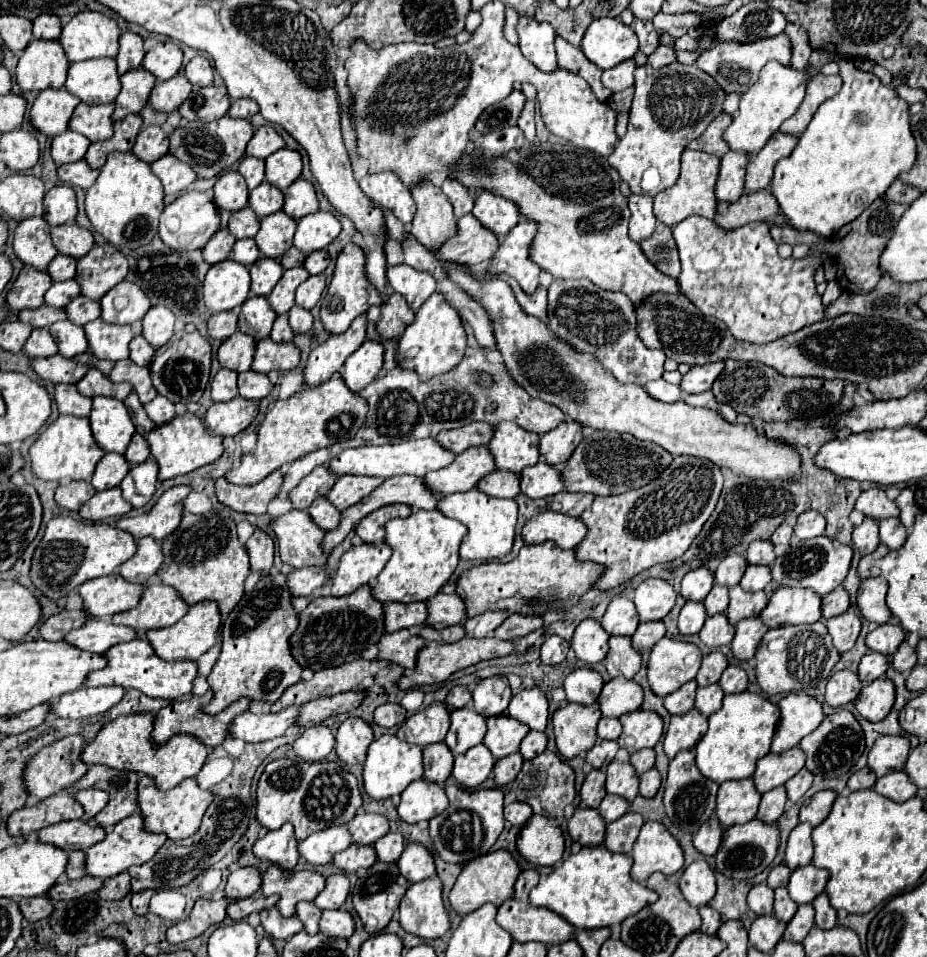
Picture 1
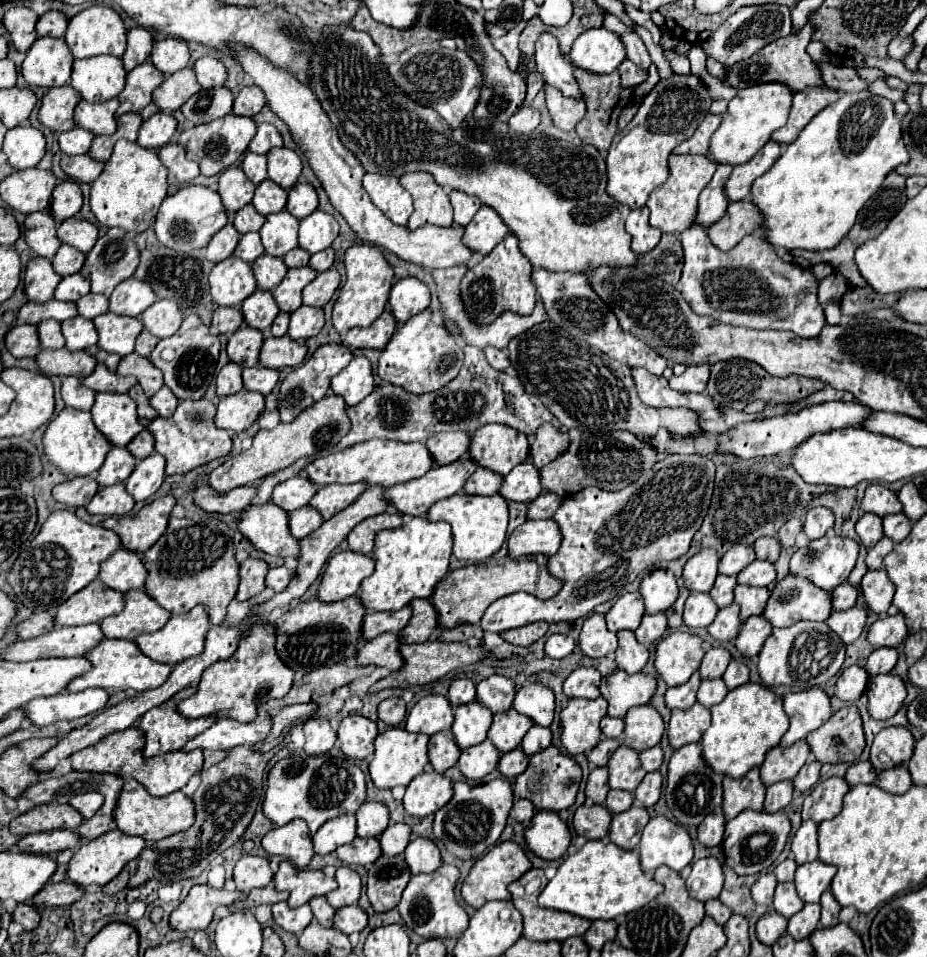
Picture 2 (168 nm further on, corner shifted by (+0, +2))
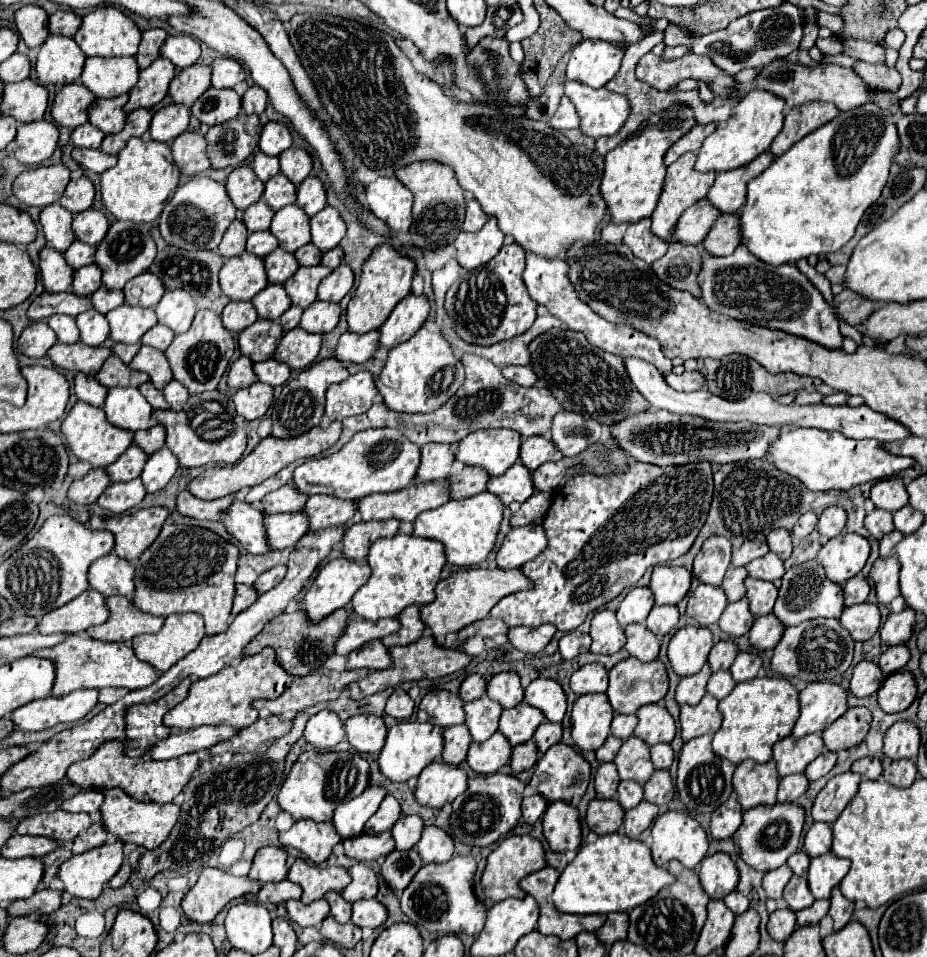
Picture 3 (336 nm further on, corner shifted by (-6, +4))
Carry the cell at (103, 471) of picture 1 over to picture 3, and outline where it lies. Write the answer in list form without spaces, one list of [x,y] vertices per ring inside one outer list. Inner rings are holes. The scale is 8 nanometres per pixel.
[[[131,444],[111,466],[107,466],[107,474],[111,482],[129,482],[141,474],[145,462],[147,454],[139,446]]]

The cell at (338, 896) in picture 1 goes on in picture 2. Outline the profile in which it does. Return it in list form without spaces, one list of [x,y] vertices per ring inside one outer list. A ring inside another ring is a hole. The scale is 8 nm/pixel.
[[[341,866],[337,868],[337,884],[339,888],[327,894],[327,902],[333,908],[343,908],[349,904],[357,904],[359,896],[361,896],[361,878],[355,870],[351,870],[349,866]]]

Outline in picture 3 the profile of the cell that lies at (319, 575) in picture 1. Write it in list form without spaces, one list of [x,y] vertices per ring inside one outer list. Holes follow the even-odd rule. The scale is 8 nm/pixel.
[[[273,566],[271,570],[263,572],[263,574],[255,580],[255,588],[257,588],[257,592],[259,592],[259,594],[263,594],[263,592],[267,592],[267,590],[275,588],[275,586],[283,580],[285,572],[287,572],[287,568],[285,568],[285,566]]]

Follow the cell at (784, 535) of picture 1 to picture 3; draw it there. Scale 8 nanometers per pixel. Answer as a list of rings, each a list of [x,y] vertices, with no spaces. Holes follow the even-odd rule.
[[[815,512],[803,514],[803,516],[797,520],[795,528],[791,530],[793,538],[805,538],[805,536],[809,536],[809,534],[815,530],[815,524],[817,524],[817,514],[815,514]]]

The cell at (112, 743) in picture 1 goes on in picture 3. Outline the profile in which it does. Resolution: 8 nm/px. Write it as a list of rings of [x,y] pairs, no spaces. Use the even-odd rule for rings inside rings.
[[[109,740],[103,746],[99,746],[93,756],[73,762],[67,770],[67,778],[73,784],[79,784],[81,788],[95,788],[95,790],[105,790],[105,788],[123,788],[137,800],[153,800],[153,802],[171,802],[191,780],[191,774],[199,768],[199,756],[197,754],[185,754],[167,762],[157,762],[157,760],[143,760],[143,758],[129,758],[125,754],[129,740]]]

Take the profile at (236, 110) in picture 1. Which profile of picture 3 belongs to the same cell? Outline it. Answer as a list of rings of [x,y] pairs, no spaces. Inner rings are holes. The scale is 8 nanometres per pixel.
[[[251,86],[243,94],[243,112],[245,114],[261,114],[267,106],[267,92],[261,86]]]

